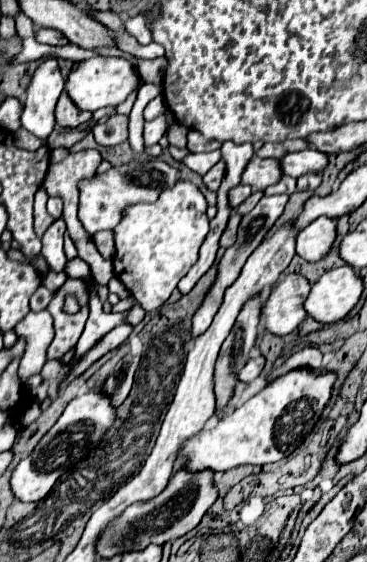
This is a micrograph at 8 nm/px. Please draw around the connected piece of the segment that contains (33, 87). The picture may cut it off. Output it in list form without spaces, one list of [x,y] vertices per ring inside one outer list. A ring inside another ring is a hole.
[[[48,57],[32,75],[26,89],[26,103],[22,111],[22,127],[40,139],[48,139],[56,121],[54,107],[64,89],[56,57]]]

